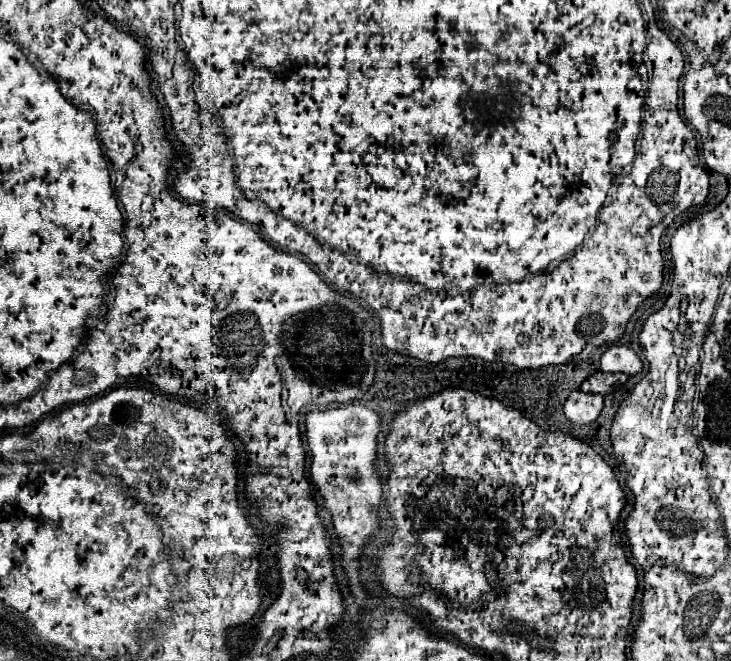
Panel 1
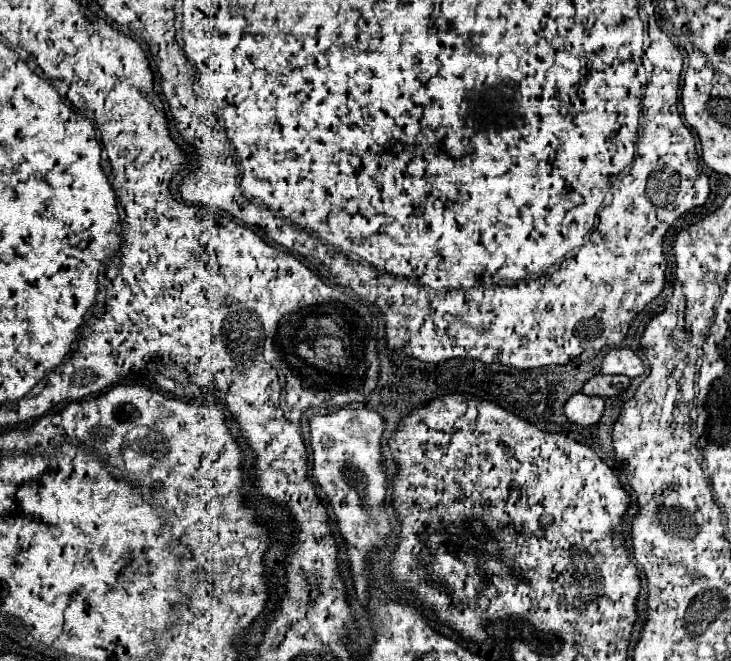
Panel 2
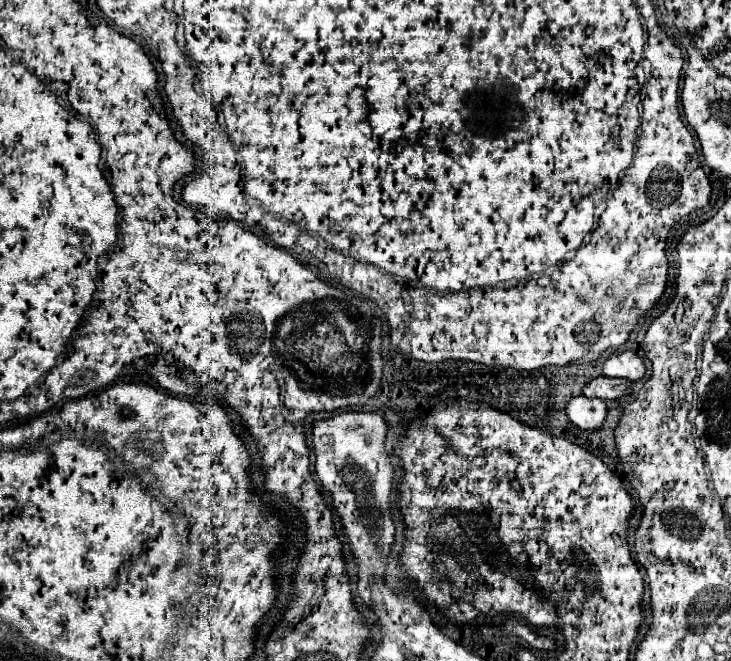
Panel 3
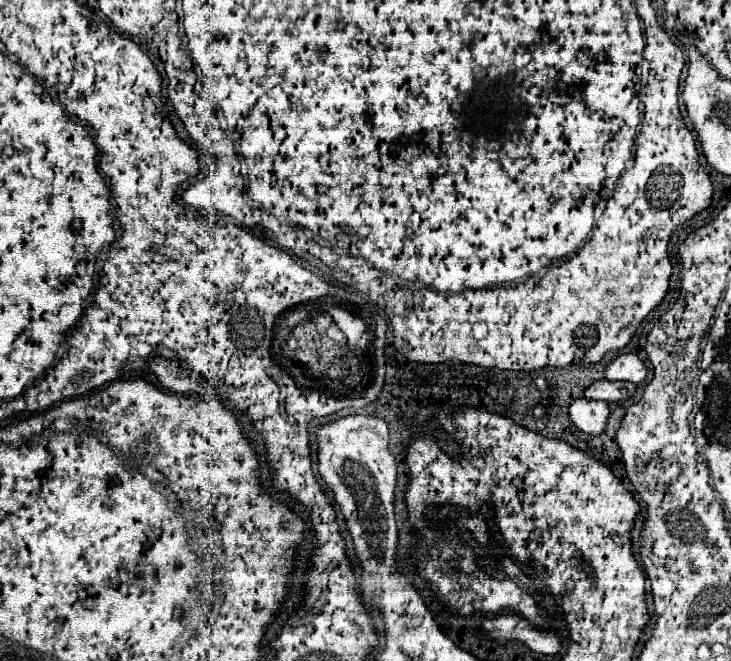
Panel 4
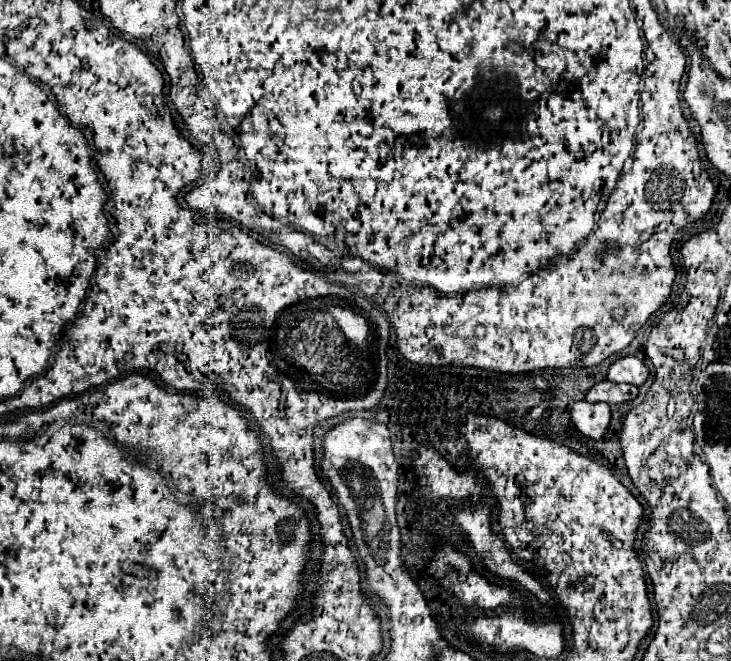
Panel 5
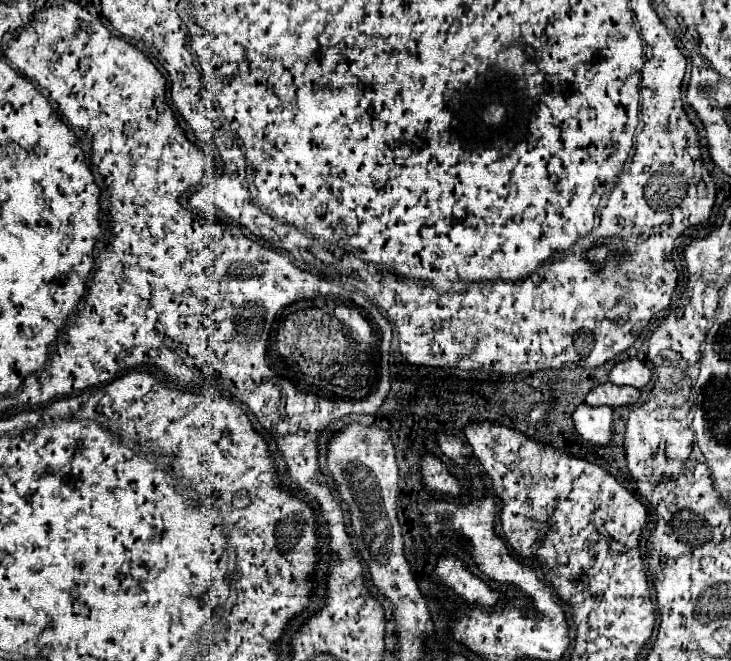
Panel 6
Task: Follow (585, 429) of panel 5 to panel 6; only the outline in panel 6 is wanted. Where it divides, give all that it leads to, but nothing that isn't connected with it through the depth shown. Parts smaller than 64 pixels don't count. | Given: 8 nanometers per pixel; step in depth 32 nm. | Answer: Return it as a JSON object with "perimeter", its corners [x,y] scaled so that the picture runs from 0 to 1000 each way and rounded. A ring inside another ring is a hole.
{"perimeter":[[[793,611],[782,632],[785,632],[785,644],[791,657],[802,669],[813,675],[834,675],[837,657],[840,657],[837,617],[832,614],[804,617],[804,611]]]}

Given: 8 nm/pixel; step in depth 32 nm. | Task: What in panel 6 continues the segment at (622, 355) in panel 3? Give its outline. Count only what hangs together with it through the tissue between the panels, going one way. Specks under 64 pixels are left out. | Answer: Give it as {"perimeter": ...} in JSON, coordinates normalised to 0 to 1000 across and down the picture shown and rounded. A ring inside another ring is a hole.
{"perimeter":[[[859,542],[834,560],[834,578],[845,584],[867,584],[878,590],[892,572],[889,557],[873,542]]]}

